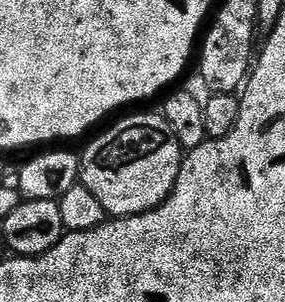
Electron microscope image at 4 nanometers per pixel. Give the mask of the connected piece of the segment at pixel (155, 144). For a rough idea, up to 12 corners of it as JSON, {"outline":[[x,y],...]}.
{"outline":[[161,114],[119,120],[81,152],[108,217],[159,208],[185,150]]}

